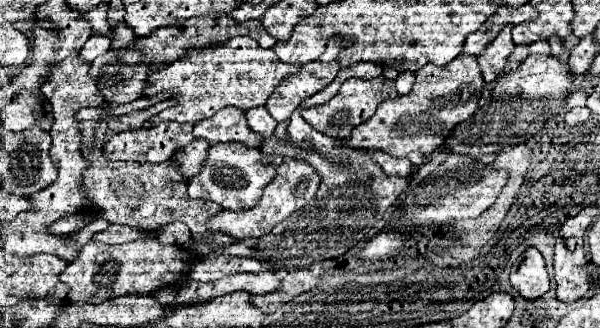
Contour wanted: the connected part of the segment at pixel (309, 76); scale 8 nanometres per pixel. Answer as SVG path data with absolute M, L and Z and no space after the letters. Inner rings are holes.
M332 38L320 60L304 64L298 74L286 76L282 84L278 84L278 88L266 100L266 110L274 120L278 122L290 120L292 112L298 108L302 100L324 90L336 78L340 70L336 62L336 54L344 48L344 44L348 42L342 38Z

